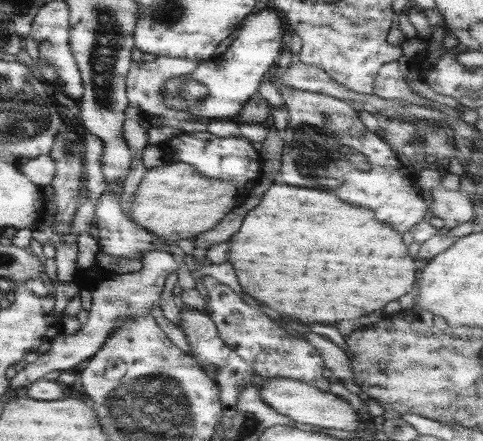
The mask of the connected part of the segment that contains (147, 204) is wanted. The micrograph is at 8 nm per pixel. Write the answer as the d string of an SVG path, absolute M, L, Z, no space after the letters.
M166 163L146 169L135 192L129 216L131 220L153 236L179 240L195 239L197 234L213 228L233 206L235 188L205 180L193 174L193 168L185 163Z

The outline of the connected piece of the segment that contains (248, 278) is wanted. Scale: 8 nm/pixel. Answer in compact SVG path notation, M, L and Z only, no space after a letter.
M271 184L261 202L247 212L229 244L229 262L237 272L243 292L303 324L333 324L369 314L407 294L417 277L415 260L407 254L401 234L391 226L377 222L371 210L349 206L327 192L297 186L291 188L287 184Z

